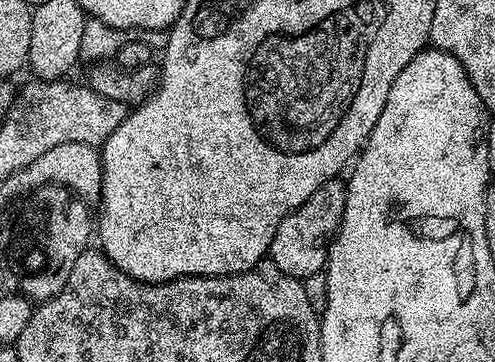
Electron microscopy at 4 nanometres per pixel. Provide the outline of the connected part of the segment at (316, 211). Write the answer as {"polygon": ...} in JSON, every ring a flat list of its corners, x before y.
{"polygon":[[340,179,329,180,303,206,299,206,275,230,275,238,271,238,268,259,283,274,294,276,304,282,308,276,317,276,325,267,325,260,329,256,330,241,337,232,337,227,343,218,345,205,345,184]]}

